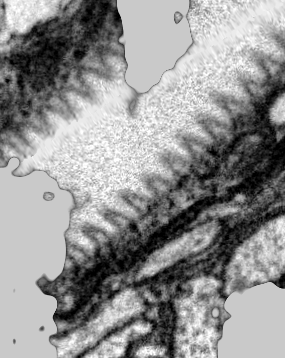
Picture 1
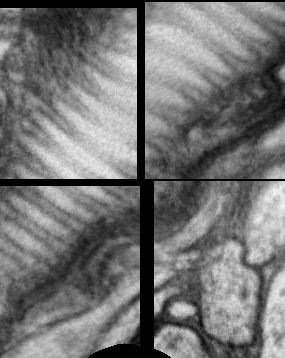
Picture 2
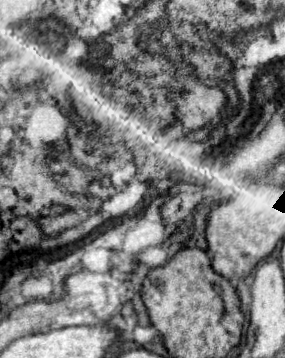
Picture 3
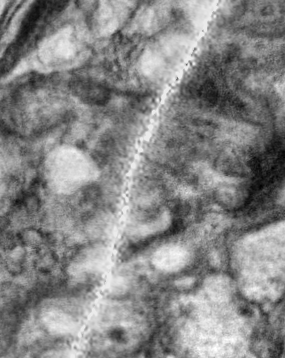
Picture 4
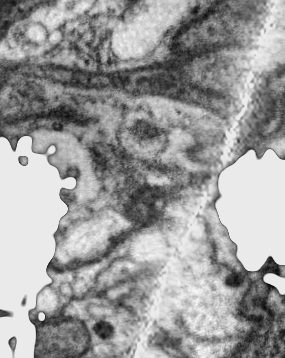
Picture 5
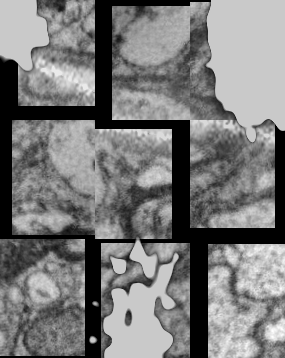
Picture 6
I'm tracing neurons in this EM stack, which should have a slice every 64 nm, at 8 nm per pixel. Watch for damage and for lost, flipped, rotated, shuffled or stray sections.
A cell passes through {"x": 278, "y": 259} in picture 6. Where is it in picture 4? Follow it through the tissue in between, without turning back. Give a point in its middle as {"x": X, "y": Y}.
{"x": 265, "y": 261}

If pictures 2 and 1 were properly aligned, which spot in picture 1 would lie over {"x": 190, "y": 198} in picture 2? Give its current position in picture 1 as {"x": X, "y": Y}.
{"x": 159, "y": 231}

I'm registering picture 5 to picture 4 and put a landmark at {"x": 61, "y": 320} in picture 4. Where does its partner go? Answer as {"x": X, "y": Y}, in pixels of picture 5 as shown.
{"x": 47, "y": 303}

